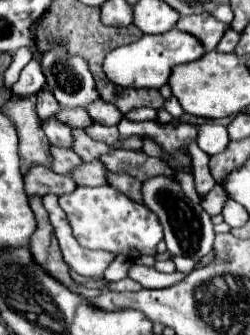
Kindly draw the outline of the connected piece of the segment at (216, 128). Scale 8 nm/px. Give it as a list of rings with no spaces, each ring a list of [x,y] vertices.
[[[203,124],[203,126],[199,126],[197,144],[209,156],[213,156],[217,152],[223,152],[229,146],[229,142],[231,140],[229,140],[229,134],[227,134],[225,126],[219,126],[219,124]]]

